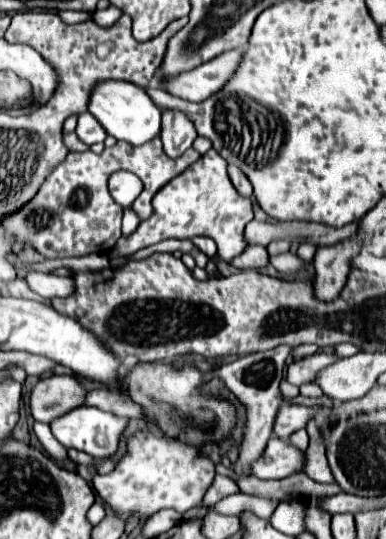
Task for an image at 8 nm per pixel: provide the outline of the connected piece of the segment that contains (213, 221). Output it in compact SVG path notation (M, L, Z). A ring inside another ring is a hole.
M214 149L204 153L194 165L176 175L154 195L154 215L142 221L128 239L122 237L112 249L110 257L132 255L138 249L150 247L164 239L192 239L198 235L206 235L216 241L218 255L222 261L230 261L232 257L242 253L246 249L242 233L246 223L252 221L254 213L250 199L238 195L238 191L230 183L226 167L228 163Z

